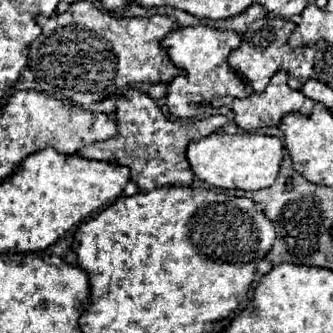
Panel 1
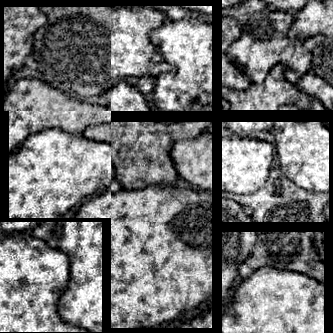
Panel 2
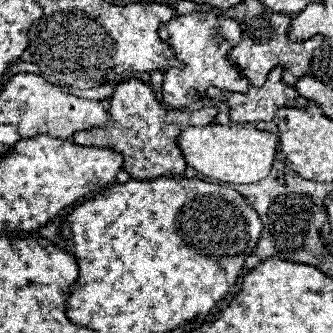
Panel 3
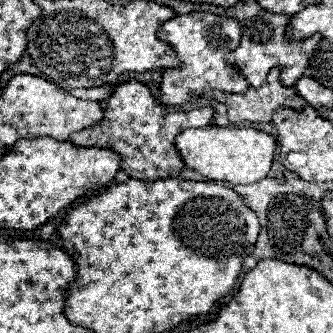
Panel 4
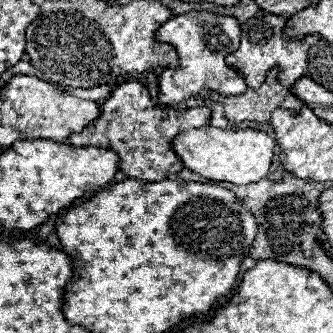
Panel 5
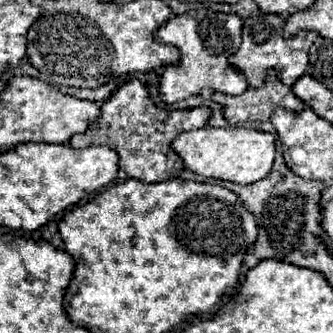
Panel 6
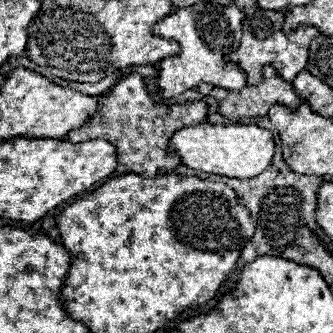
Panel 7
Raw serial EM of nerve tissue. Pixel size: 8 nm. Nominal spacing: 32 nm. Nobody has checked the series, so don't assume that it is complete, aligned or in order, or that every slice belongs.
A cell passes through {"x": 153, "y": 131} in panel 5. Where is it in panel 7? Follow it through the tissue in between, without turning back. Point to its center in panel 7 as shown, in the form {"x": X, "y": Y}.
{"x": 140, "y": 129}

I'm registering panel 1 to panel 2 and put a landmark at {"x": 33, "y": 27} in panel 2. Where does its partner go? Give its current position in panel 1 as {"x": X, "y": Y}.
{"x": 27, "y": 39}

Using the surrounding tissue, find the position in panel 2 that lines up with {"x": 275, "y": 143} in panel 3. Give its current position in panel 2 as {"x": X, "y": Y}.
{"x": 270, "y": 153}

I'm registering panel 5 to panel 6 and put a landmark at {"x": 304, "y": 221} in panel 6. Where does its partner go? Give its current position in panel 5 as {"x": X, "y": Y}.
{"x": 300, "y": 223}

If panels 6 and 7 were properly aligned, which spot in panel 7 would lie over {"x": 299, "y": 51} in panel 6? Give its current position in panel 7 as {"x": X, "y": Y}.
{"x": 300, "y": 46}

